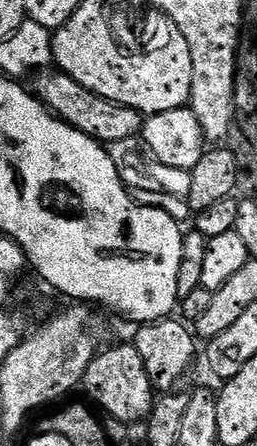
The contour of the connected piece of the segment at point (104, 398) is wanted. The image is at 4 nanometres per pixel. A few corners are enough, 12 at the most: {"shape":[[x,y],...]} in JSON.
{"shape":[[135,344],[101,349],[82,390],[107,417],[143,423],[152,381]]}

